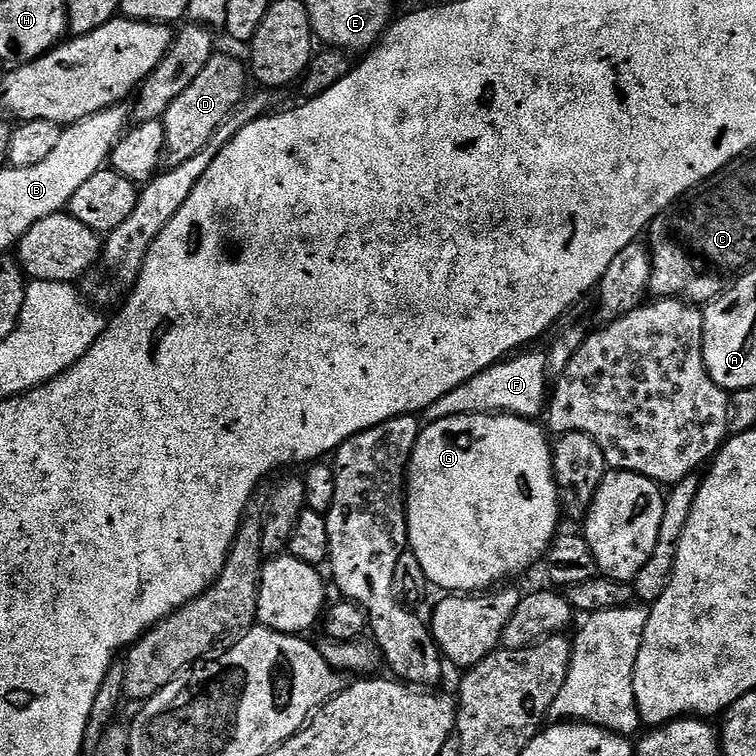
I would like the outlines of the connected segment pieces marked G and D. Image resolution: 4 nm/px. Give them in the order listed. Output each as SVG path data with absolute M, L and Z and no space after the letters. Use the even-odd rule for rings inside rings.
M489 414L487 416L451 416L427 425L412 451L412 458L406 473L406 511L408 513L408 548L422 562L426 570L429 585L436 584L448 594L479 594L501 582L508 582L511 576L520 576L527 568L543 561L548 555L548 548L558 535L562 509L560 491L556 485L556 475L552 465L552 444L550 436L543 427L536 425L535 419L526 416L509 416L507 414Z
M214 54L210 62L206 62L202 74L198 74L198 78L194 78L194 82L190 82L190 86L186 86L186 90L182 90L174 102L170 102L170 110L166 110L163 118L166 142L162 161L165 169L177 168L182 166L182 162L190 162L194 154L212 142L216 131L246 99L250 85L249 69L245 65L243 68L232 56L220 55Z

